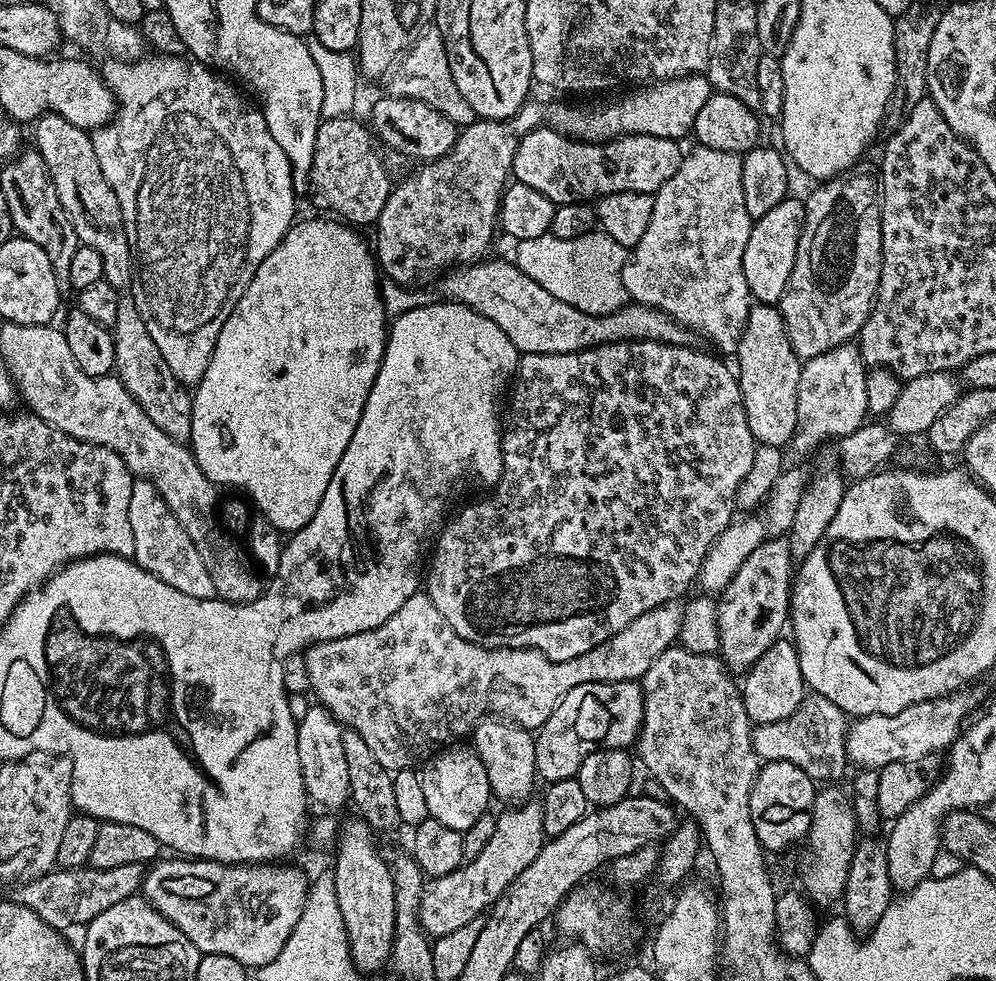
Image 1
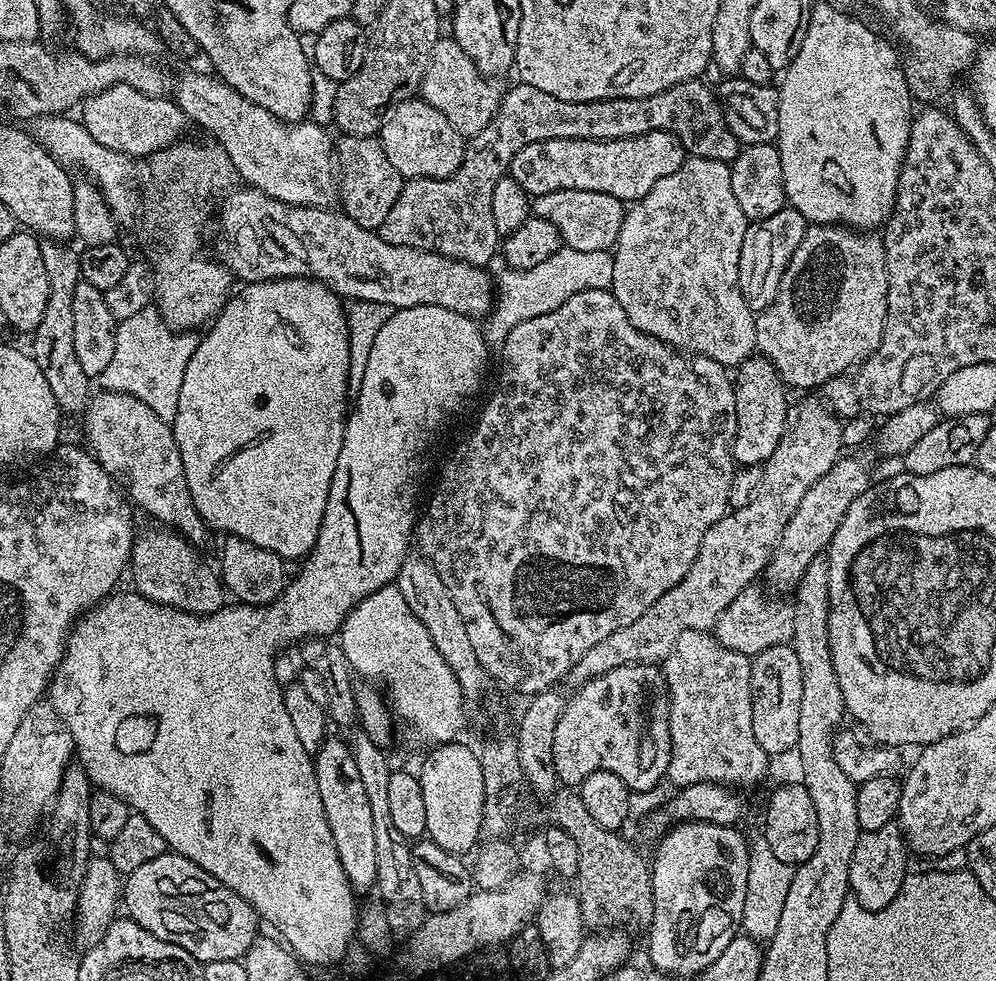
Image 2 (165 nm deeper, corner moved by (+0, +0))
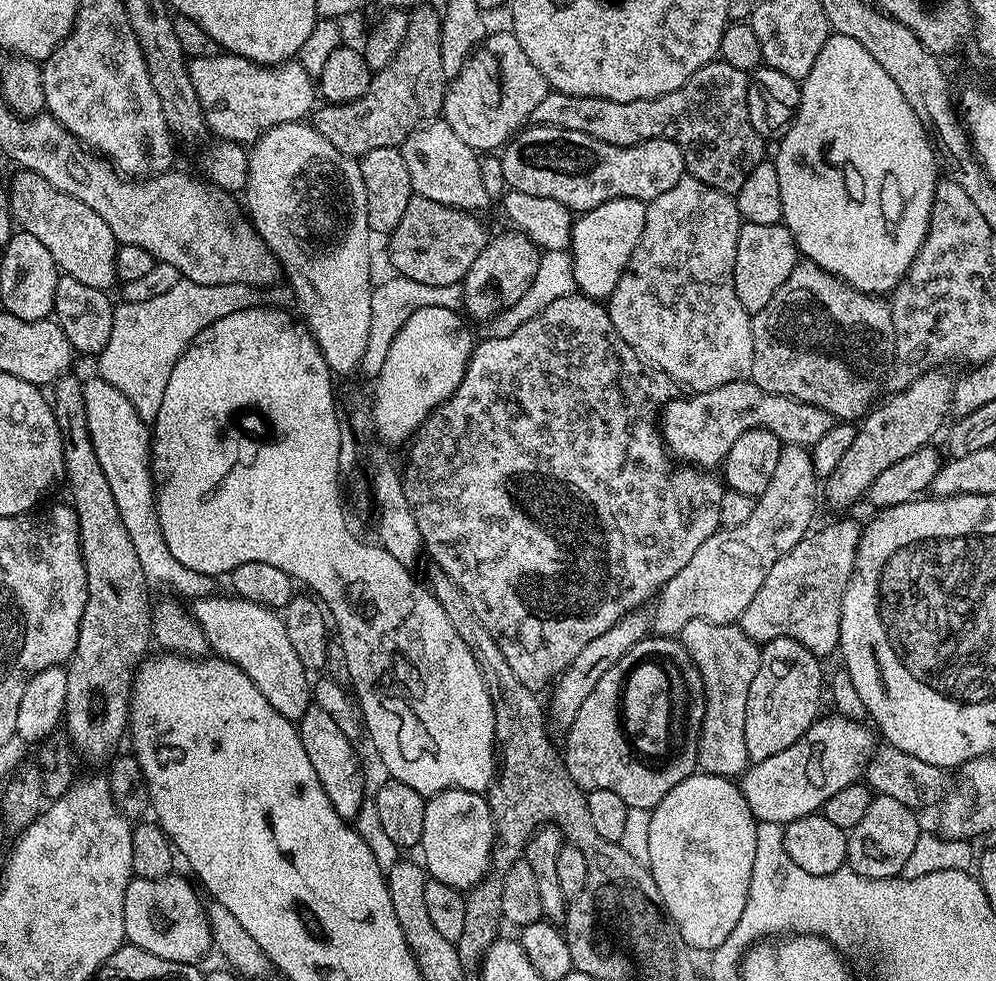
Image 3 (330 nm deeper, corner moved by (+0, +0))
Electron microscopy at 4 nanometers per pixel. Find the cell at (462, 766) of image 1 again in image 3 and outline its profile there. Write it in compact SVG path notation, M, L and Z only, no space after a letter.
M448 788L437 796L429 796L426 800L426 819L422 826L422 838L419 851L424 851L422 863L431 879L442 882L451 888L471 890L479 880L488 875L492 866L492 843L496 840L494 822L490 814L487 795L457 788Z

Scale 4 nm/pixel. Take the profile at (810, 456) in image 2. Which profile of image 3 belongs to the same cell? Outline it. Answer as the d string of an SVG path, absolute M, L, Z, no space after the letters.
M784 446L780 449L778 467L774 470L774 478L770 478L770 486L760 496L755 497L756 505L747 522L733 528L721 527L690 557L690 562L670 578L658 593L656 609L650 612L650 628L657 636L679 637L682 626L691 620L705 620L715 624L735 624L741 614L750 606L754 594L762 587L766 574L770 574L770 566L782 558L794 546L798 546L801 538L808 535L813 527L812 519L816 516L816 492L818 496L818 477L812 465L812 453L806 448Z

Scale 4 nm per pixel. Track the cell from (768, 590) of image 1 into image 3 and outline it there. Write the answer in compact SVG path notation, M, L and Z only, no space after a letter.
M933 370L922 374L910 386L899 389L885 404L877 403L859 421L856 437L834 474L826 477L822 492L828 495L828 504L832 508L848 508L851 504L863 501L868 495L868 487L882 474L882 470L894 466L906 454L925 447L928 440L940 427L945 427L944 415L949 415L952 407L954 380L947 376L947 371Z

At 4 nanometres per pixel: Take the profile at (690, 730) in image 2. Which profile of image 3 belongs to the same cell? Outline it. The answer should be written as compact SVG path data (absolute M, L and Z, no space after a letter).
M691 620L682 626L679 641L690 654L698 674L702 674L706 710L700 727L700 749L697 765L715 776L739 778L748 771L746 754L746 698L750 682L758 674L761 645L744 633L739 623L715 624L705 620Z

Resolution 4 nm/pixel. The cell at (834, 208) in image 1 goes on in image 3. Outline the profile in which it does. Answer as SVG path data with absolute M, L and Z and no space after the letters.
M806 259L797 262L794 270L790 270L790 278L786 278L786 282L782 282L782 286L778 286L778 294L774 294L774 298L770 298L770 302L766 306L762 306L762 310L758 310L752 316L752 333L754 334L754 366L750 377L752 383L757 384L758 387L770 394L789 396L795 400L818 406L823 412L830 413L840 422L859 421L873 407L874 401L877 399L875 396L880 392L880 384L882 388L896 362L896 335L894 334L891 303L879 295L859 292L858 289L852 288L834 274L822 270L822 266Z

